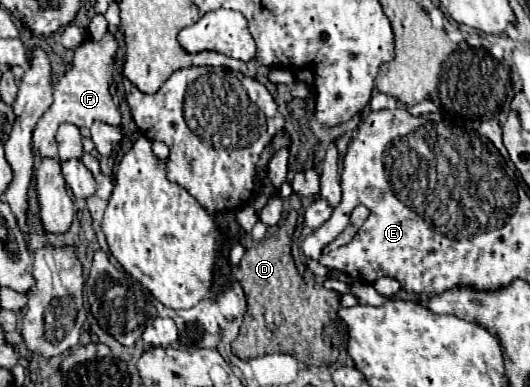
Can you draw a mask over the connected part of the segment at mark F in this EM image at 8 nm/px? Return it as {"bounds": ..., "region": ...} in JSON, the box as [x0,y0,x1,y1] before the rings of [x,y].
{"bounds":[33,33,121,157],"region":[[[107,33],[101,41],[87,39],[83,41],[73,55],[71,69],[67,69],[63,75],[59,75],[55,87],[53,87],[53,105],[47,109],[47,113],[39,119],[35,131],[33,131],[33,147],[39,151],[43,157],[57,157],[57,129],[61,123],[73,123],[79,129],[81,127],[91,127],[93,121],[103,121],[103,123],[121,123],[121,113],[113,103],[111,97],[111,85],[113,85],[113,63],[115,63],[115,53],[119,45],[117,39]]]}

